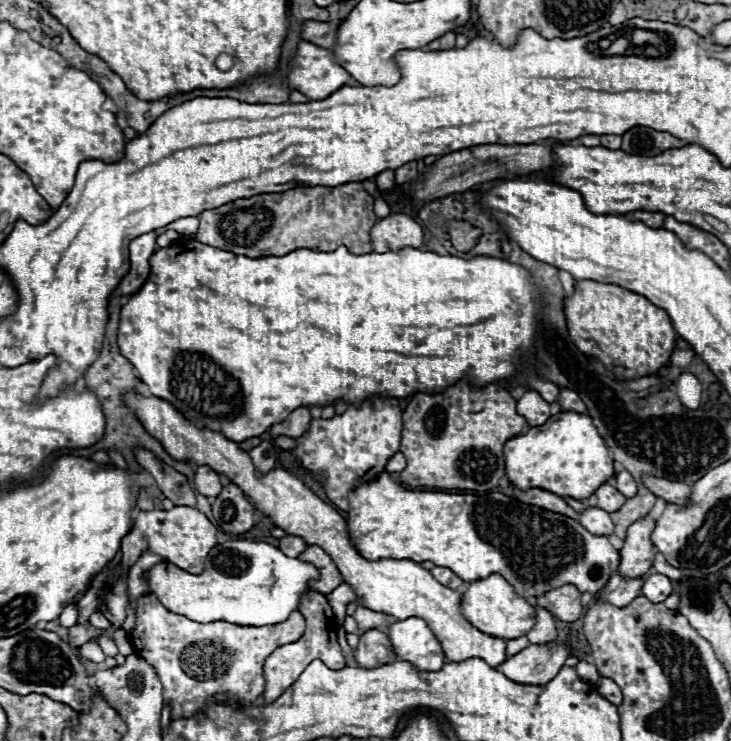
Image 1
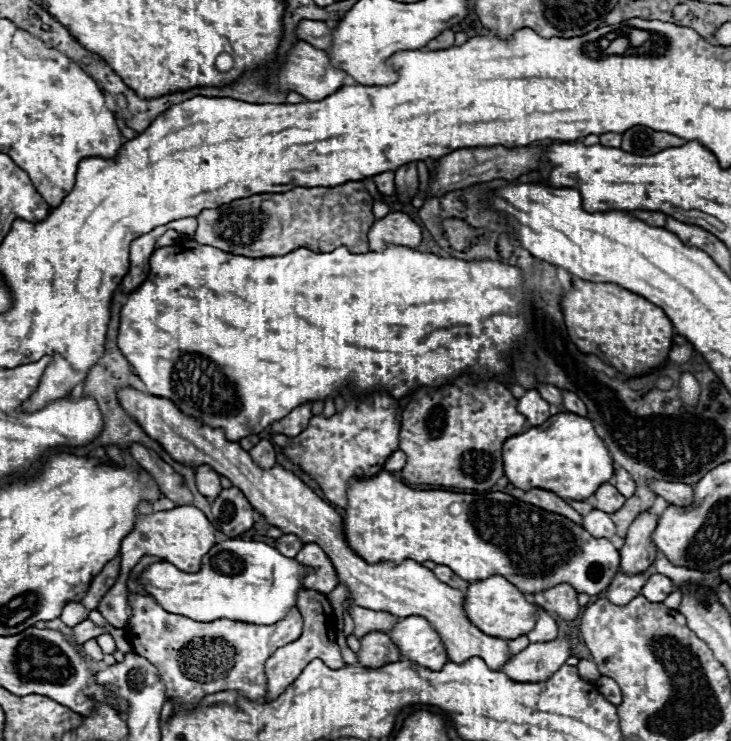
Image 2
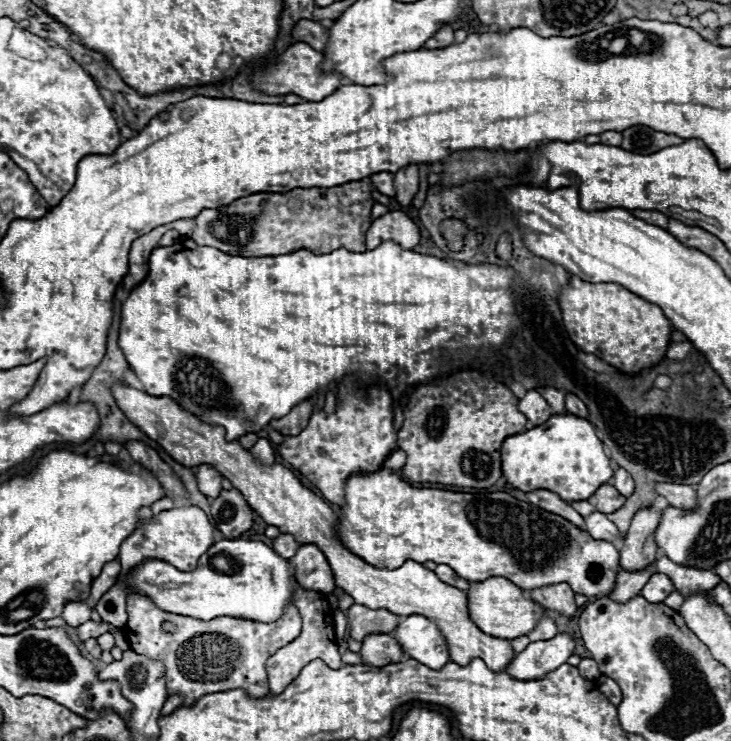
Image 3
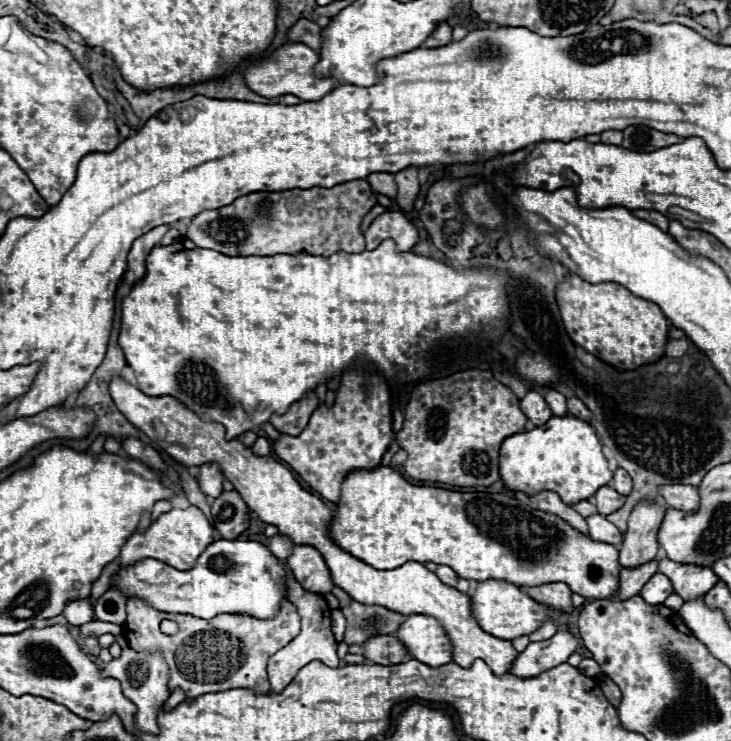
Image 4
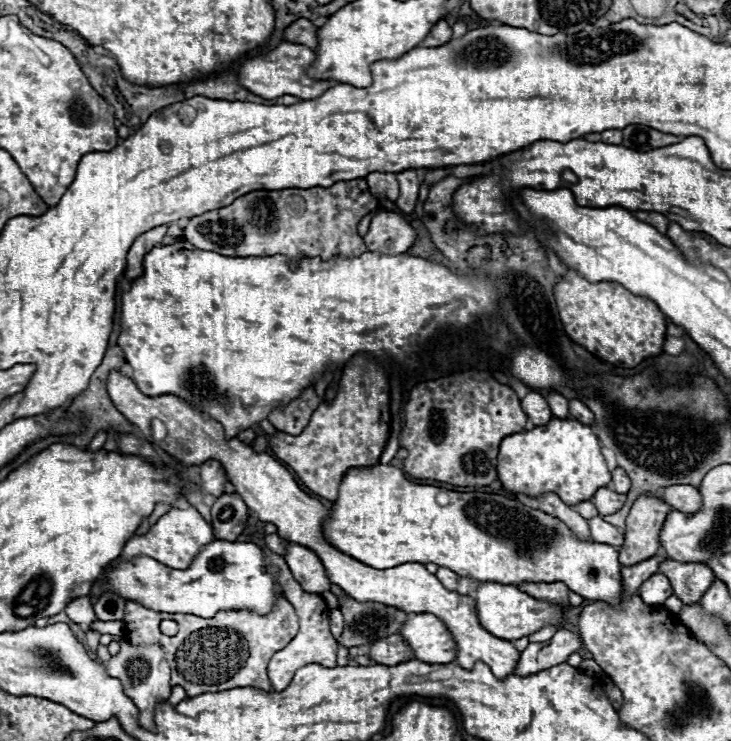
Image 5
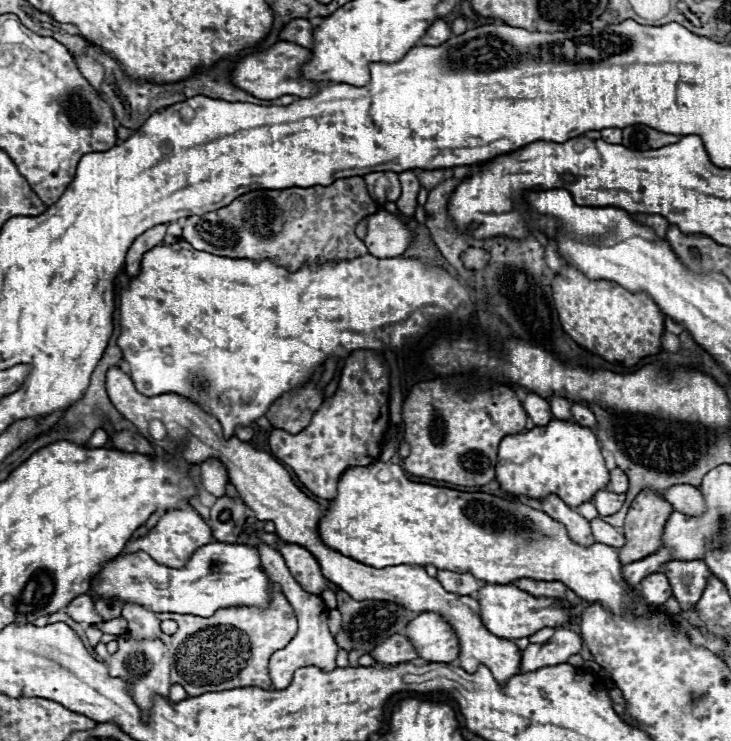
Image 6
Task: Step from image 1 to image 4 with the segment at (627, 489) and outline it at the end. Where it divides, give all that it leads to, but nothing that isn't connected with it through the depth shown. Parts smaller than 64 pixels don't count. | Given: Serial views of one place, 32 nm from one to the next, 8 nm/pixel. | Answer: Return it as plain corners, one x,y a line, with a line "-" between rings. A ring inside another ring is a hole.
618,468
618,470
614,470
614,478
612,478
610,486
614,486
614,490
618,490
618,494
628,496
632,490
632,478
626,474
626,470

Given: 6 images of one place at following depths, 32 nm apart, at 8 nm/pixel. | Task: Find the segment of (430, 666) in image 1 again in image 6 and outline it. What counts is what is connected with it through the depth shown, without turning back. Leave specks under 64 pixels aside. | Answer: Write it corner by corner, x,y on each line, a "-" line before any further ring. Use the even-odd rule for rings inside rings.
422,612
420,616
416,616
408,626
406,626
406,636
412,640
412,644
416,646
420,658
428,660
428,662
452,662
458,658
460,654
460,642
456,632
450,628
450,624
436,612

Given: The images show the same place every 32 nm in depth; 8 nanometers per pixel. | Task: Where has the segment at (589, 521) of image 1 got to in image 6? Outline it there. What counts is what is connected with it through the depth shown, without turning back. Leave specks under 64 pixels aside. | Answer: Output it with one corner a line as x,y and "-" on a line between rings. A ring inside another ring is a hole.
600,518
592,520
592,522
590,522
590,526
592,526
592,534
594,534
596,542
606,544
606,546
614,546
614,548
622,548
622,546
626,544
624,534
620,534
620,530
618,530
618,528
614,528
614,526
610,526
610,524
602,522

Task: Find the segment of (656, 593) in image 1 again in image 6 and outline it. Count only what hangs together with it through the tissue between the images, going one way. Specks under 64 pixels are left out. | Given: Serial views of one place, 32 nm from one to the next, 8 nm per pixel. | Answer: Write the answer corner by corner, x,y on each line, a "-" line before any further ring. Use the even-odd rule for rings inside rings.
660,572
646,576
638,584
638,588
640,588
640,592
648,604
664,604
672,596
672,588
668,584
668,578

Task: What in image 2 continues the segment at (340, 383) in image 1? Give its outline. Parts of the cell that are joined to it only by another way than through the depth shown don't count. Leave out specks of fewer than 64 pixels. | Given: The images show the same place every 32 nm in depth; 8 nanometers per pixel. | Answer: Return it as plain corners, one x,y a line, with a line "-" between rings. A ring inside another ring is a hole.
184,240
174,246
156,248
152,252
148,278
128,296
128,302
122,306
118,346
152,396
172,400
184,414
196,418
202,424
224,428
226,440
236,442
244,436
260,434
266,426
290,414
294,406
314,400
326,400
328,396
340,394
346,386
350,386
352,394
356,396
372,390
386,390
390,396
402,398
422,386
442,386
464,372
478,374
480,378
502,374
508,370
510,350
516,342
526,338
528,314
532,314
532,306
528,304
528,294
522,286
522,272
516,266
500,262
464,262
458,258
440,258
436,254
424,254
392,244
388,244
380,252
366,254
352,254
344,246
340,246
328,254
314,254
308,248
298,248
284,256
246,258
232,256
212,246
196,244
192,240

